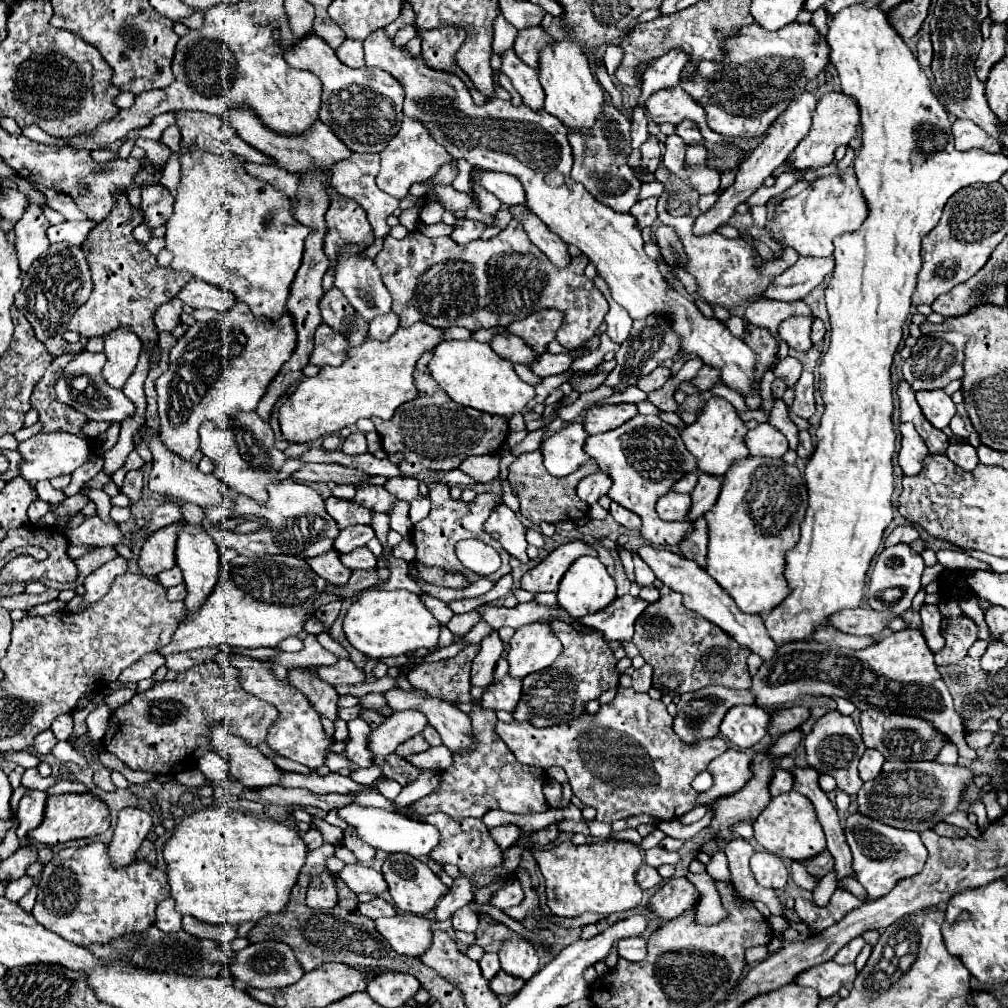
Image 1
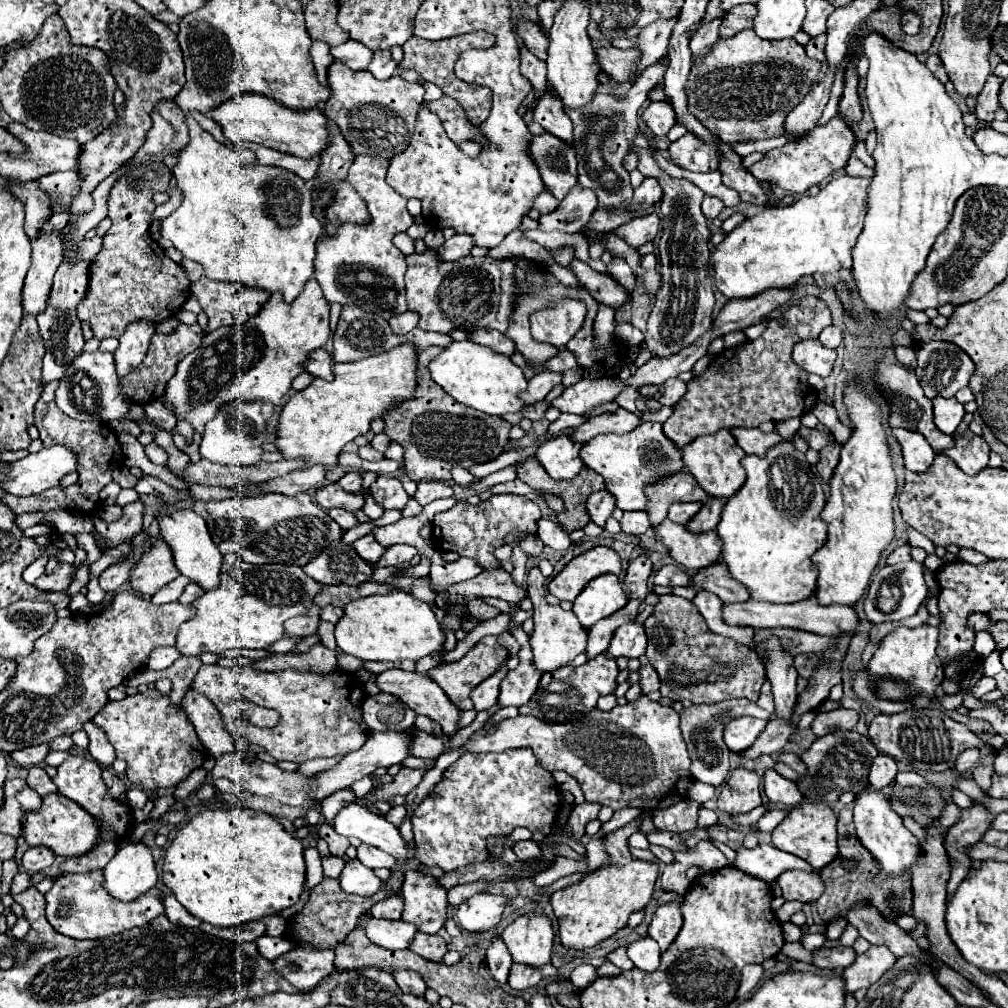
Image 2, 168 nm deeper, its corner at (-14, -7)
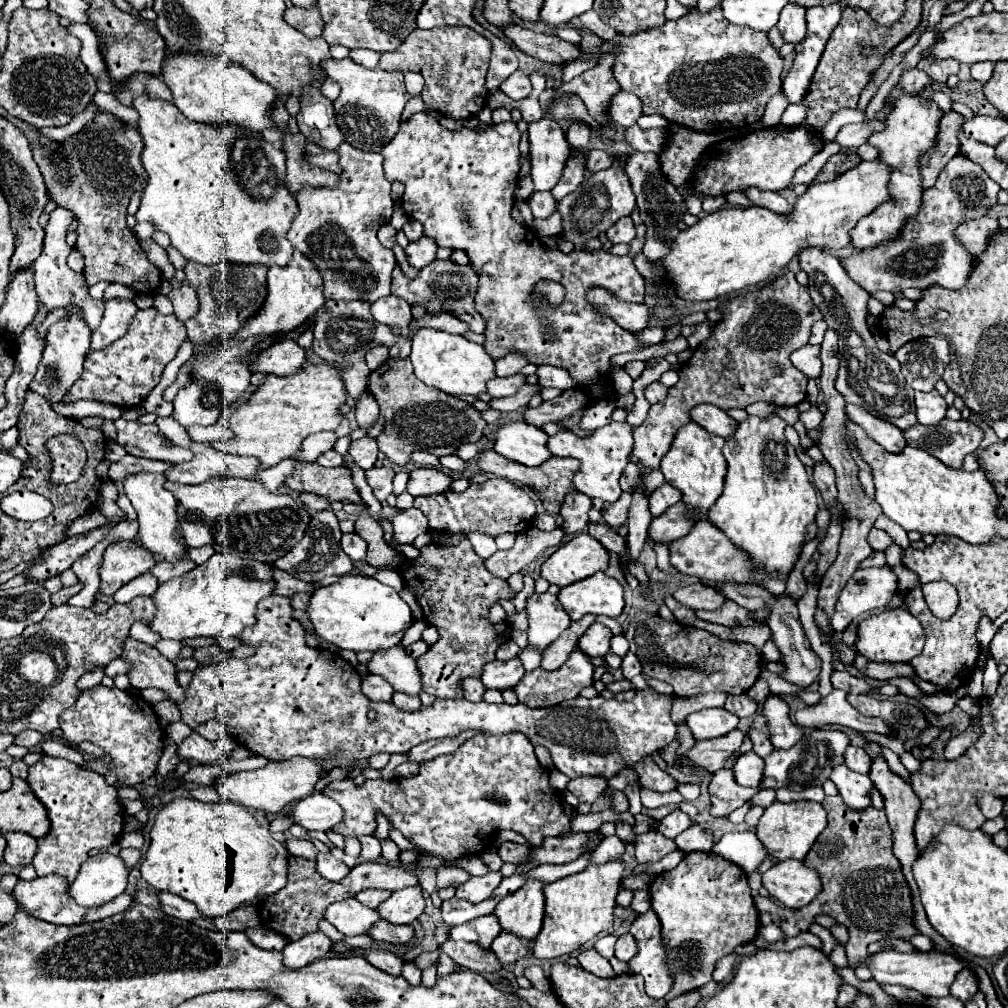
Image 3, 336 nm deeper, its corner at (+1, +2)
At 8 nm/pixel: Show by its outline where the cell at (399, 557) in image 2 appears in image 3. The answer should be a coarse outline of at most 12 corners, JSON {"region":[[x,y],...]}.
{"region":[[418,508],[392,518],[394,538],[412,544],[428,532],[428,518]]}

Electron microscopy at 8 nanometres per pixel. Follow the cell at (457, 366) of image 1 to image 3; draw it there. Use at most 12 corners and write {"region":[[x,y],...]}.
{"region":[[420,328],[416,378],[452,396],[486,392],[496,376],[484,346]]}

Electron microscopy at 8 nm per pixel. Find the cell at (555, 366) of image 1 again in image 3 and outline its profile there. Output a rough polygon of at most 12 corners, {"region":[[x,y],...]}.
{"region":[[522,374],[488,380],[492,398],[512,396],[524,384]]}

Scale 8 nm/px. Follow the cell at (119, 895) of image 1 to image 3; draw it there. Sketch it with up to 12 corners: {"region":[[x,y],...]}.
{"region":[[60,876],[18,880],[18,908],[66,926],[86,910],[70,898]]}

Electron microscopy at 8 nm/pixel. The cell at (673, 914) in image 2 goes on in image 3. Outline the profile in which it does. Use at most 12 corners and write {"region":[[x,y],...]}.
{"region":[[640,914],[630,934],[638,952],[628,972],[640,974],[646,994],[664,998],[672,988],[660,922]]}

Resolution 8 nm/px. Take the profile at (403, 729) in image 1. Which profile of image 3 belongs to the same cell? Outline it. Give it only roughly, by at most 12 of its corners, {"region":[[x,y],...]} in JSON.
{"region":[[316,760],[224,772],[224,800],[278,816],[312,794]]}

